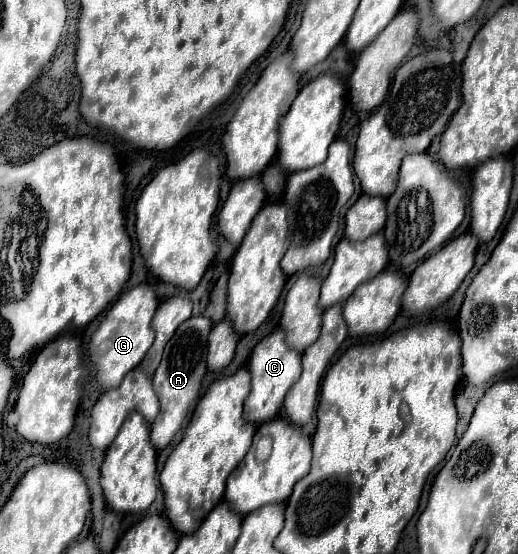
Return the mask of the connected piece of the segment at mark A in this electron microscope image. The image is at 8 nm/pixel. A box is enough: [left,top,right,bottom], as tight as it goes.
[151,317,213,449]

